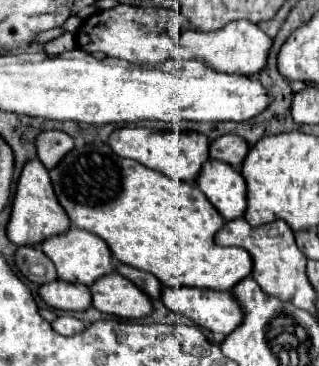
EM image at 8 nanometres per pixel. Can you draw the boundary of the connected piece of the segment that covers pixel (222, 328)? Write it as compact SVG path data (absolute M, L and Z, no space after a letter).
M164 288L162 302L220 338L238 328L244 318L242 308L232 294L218 290Z

